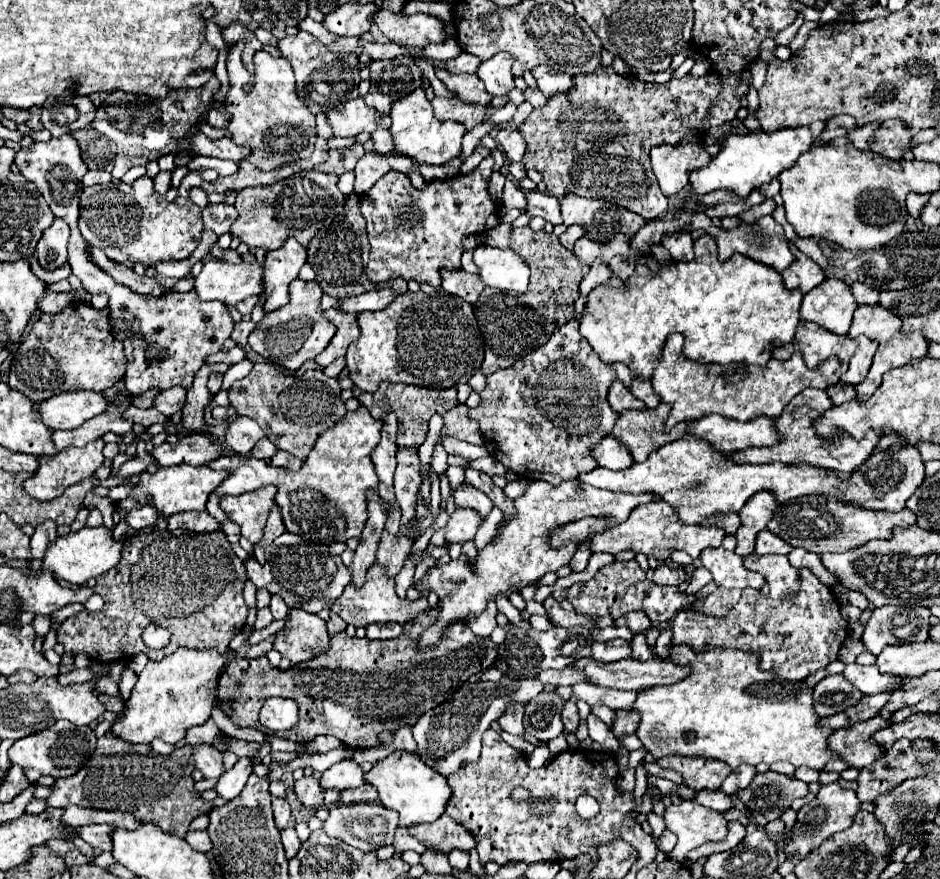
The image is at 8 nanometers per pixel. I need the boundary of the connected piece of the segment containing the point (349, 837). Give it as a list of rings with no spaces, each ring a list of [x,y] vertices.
[[[336,804],[330,810],[328,820],[324,822],[324,830],[328,836],[340,838],[350,846],[360,848],[362,852],[376,852],[380,846],[392,844],[396,828],[398,828],[396,812],[380,804]]]

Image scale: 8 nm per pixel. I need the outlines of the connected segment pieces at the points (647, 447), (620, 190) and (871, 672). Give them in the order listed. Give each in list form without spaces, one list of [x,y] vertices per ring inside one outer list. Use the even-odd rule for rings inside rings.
[[[668,404],[644,408],[644,412],[624,412],[624,416],[618,416],[616,428],[612,428],[610,436],[614,436],[628,448],[634,462],[644,462],[652,450],[670,442],[670,439],[673,441],[686,435],[687,422],[676,424],[669,436],[664,434],[664,422],[668,418],[668,412]]]
[[[600,66],[600,70],[574,78],[574,86],[568,92],[556,94],[548,98],[546,106],[532,110],[530,116],[518,126],[518,132],[526,140],[526,154],[522,164],[526,170],[534,168],[542,174],[542,182],[546,184],[548,194],[556,198],[564,198],[568,192],[580,194],[584,198],[596,198],[614,202],[624,206],[646,220],[654,220],[666,214],[668,200],[660,192],[656,176],[650,168],[648,152],[660,144],[680,144],[680,140],[700,138],[696,126],[704,124],[708,112],[712,108],[712,100],[720,96],[722,80],[712,70],[704,76],[686,74],[684,78],[672,78],[666,84],[650,84],[642,82],[636,76],[620,76],[612,70],[612,66]],[[604,126],[604,140],[598,140],[596,134]]]
[[[846,664],[844,678],[856,686],[862,694],[878,694],[888,688],[896,688],[902,684],[902,678],[884,676],[878,672],[876,666],[860,666],[860,664]]]

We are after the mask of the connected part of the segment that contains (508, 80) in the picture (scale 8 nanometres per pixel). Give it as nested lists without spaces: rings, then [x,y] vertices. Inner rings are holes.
[[[500,52],[478,66],[476,74],[486,84],[490,96],[506,96],[514,88],[514,78],[510,72],[512,62],[512,56]]]

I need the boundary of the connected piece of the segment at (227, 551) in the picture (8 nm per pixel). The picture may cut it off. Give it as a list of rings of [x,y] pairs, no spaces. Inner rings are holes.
[[[152,530],[150,534],[134,534],[124,540],[124,552],[120,564],[108,570],[106,574],[96,578],[94,592],[104,598],[104,608],[100,612],[80,612],[66,618],[58,632],[56,640],[64,644],[66,654],[88,654],[98,662],[116,662],[130,658],[136,652],[148,654],[150,660],[160,660],[164,654],[170,654],[178,648],[192,650],[208,650],[216,648],[218,652],[226,652],[230,640],[242,630],[246,624],[248,606],[242,598],[242,590],[246,584],[246,568],[242,560],[232,552],[230,542],[224,532],[168,532],[168,530]],[[148,624],[158,624],[166,628],[172,638],[166,648],[152,650],[142,642],[142,630]]]

